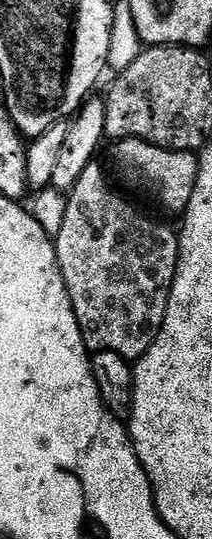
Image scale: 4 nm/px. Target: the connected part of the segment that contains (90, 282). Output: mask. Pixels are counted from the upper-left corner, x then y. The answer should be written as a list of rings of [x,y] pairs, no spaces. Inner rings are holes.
[[[93,161],[86,165],[82,177],[67,192],[66,213],[62,229],[54,236],[56,260],[74,309],[78,317],[78,329],[89,352],[109,351],[118,357],[135,361],[143,357],[154,345],[166,317],[170,301],[170,289],[176,276],[176,266],[180,256],[180,237],[164,223],[143,215],[128,199],[123,199],[112,188],[108,175]]]

